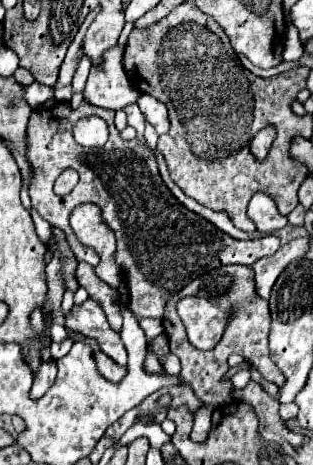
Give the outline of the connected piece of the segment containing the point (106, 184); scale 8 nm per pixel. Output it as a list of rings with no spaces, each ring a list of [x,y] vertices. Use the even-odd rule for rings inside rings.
[[[62,101],[52,109],[34,109],[28,121],[28,157],[34,167],[34,179],[30,185],[32,207],[50,225],[60,227],[66,233],[66,241],[76,259],[86,261],[92,267],[100,263],[100,257],[94,249],[78,243],[68,225],[68,217],[78,203],[96,203],[102,209],[104,221],[116,233],[118,247],[114,259],[128,287],[130,309],[136,317],[162,319],[166,301],[190,281],[226,263],[254,265],[258,259],[274,255],[280,247],[276,235],[264,235],[250,241],[232,239],[220,229],[214,229],[204,217],[198,217],[180,205],[160,177],[154,151],[144,141],[124,141],[114,125],[112,109],[98,109],[86,101],[78,107]],[[86,115],[100,115],[106,119],[110,139],[104,147],[86,149],[74,141],[72,125]],[[68,167],[80,173],[80,181],[70,195],[58,197],[52,187],[56,177]]]

